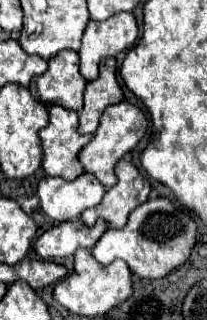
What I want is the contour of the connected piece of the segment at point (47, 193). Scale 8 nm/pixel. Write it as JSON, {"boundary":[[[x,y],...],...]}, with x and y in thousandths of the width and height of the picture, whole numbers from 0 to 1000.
{"boundary":[[[420,538],[343,569],[304,556],[217,550],[179,581],[198,656],[275,694],[382,681],[401,656],[469,644],[498,606],[507,581],[449,544]]]}

